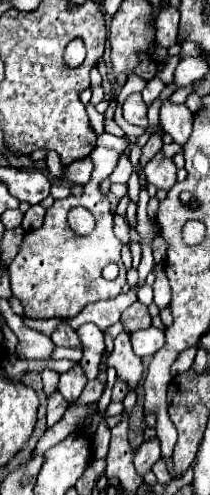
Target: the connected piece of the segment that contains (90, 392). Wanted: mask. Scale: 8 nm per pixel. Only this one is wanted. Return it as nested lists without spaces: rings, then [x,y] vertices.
[[[87,381],[81,397],[77,401],[71,401],[69,407],[77,407],[77,405],[87,405],[87,403],[93,403],[93,401],[99,401],[101,393],[103,393],[105,385],[99,383],[99,381]]]

